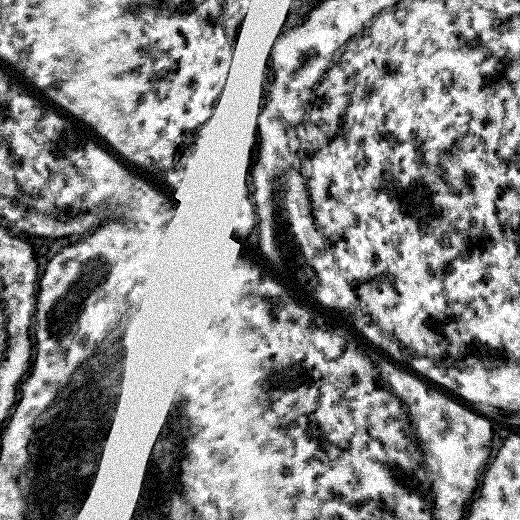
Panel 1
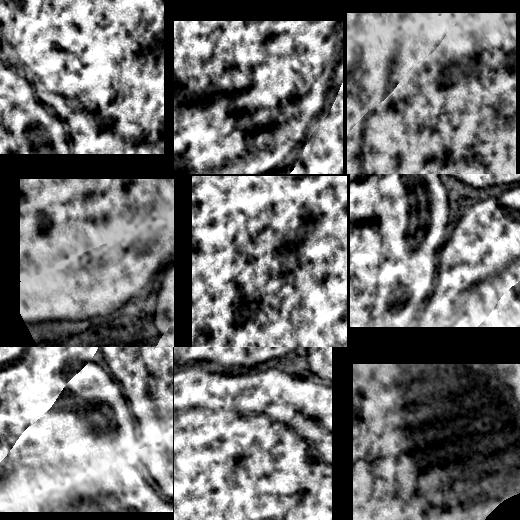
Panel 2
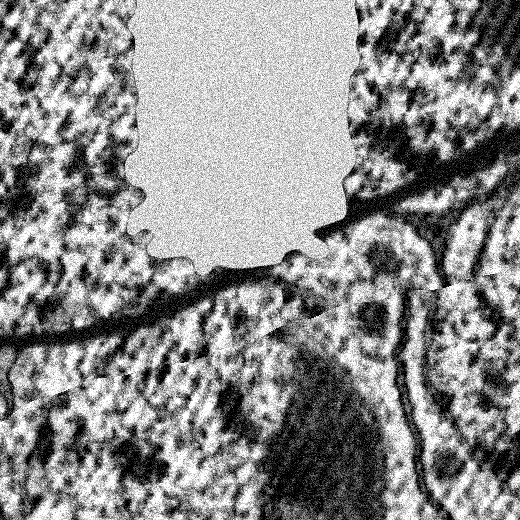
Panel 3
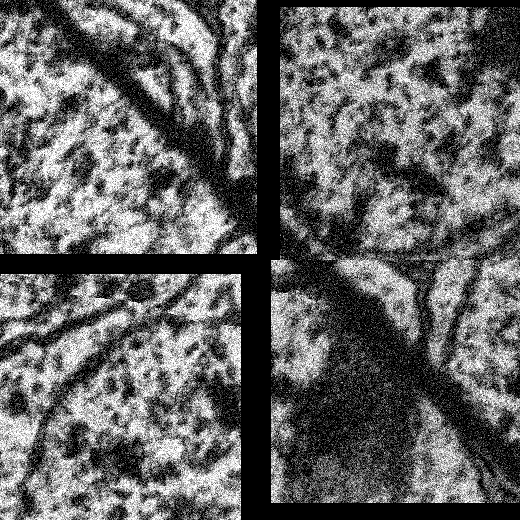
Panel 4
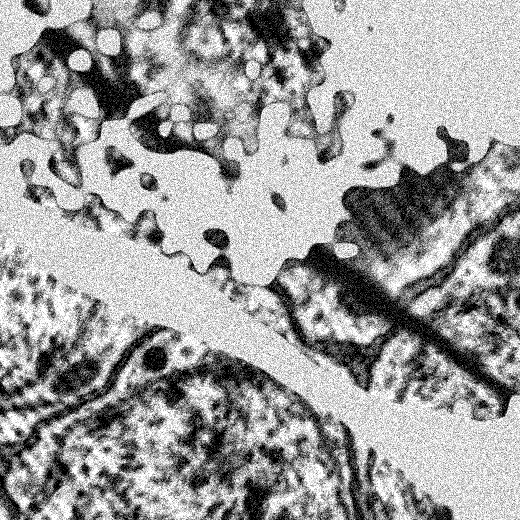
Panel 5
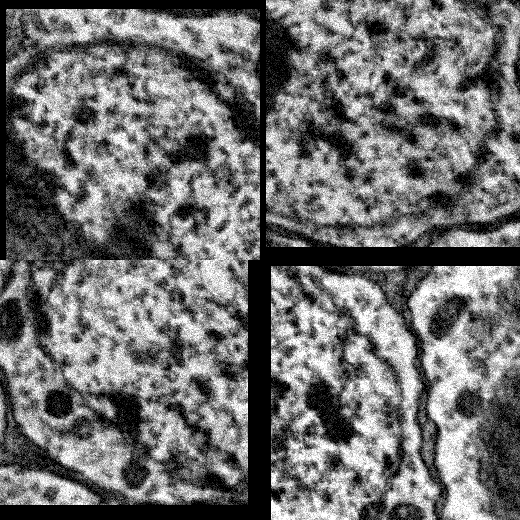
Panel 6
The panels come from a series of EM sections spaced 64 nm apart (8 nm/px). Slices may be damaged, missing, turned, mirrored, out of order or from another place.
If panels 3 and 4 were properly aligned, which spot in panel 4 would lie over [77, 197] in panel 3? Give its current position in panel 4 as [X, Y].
[80, 174]

